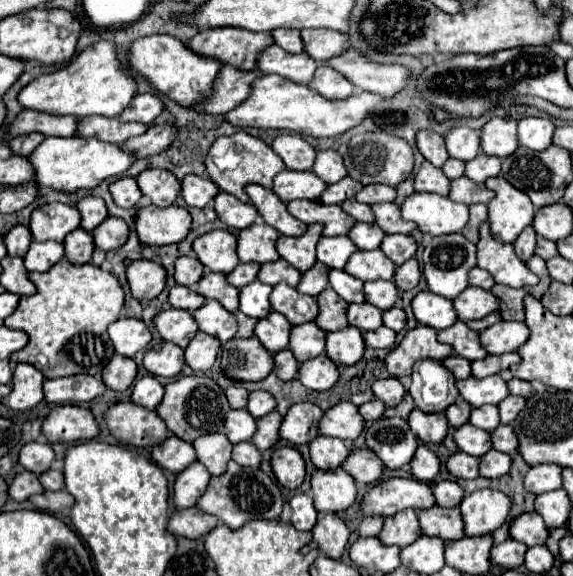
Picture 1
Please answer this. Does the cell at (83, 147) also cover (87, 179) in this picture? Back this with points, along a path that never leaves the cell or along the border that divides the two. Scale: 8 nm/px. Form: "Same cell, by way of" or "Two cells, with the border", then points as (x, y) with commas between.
Same cell, by way of (77, 163)

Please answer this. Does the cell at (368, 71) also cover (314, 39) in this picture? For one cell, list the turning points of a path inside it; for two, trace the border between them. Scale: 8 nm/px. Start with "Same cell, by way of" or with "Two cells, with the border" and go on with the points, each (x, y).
Two cells, with the border (326, 64), (327, 62), (330, 62), (335, 58), (338, 58), (339, 56), (341, 56), (341, 54), (346, 53), (346, 51), (350, 48)

